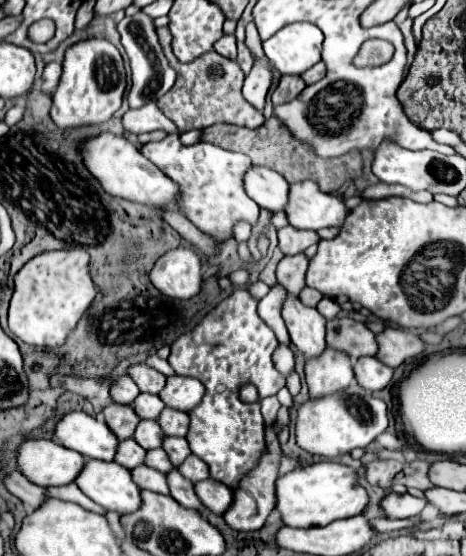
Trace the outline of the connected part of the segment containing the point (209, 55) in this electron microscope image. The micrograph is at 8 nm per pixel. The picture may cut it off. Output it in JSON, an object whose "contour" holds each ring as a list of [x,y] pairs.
{"contour":[[[158,28],[156,32],[158,32],[158,40],[162,44],[164,56],[168,58],[168,64],[178,74],[176,84],[162,98],[158,98],[158,108],[178,126],[180,132],[206,128],[206,126],[212,126],[212,124],[218,124],[218,122],[246,126],[246,128],[258,128],[258,126],[264,124],[262,112],[254,110],[254,106],[250,102],[246,102],[246,98],[242,96],[244,74],[242,74],[238,62],[228,60],[228,58],[220,56],[218,52],[210,50],[204,56],[196,58],[194,62],[182,64],[172,54],[172,46],[170,46],[172,34],[170,34],[170,30],[168,28]]]}

